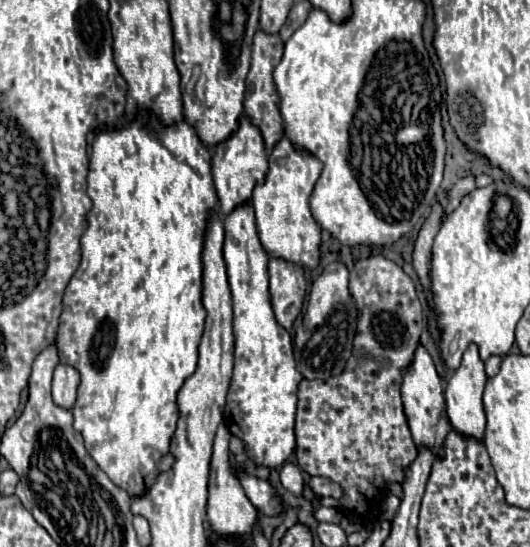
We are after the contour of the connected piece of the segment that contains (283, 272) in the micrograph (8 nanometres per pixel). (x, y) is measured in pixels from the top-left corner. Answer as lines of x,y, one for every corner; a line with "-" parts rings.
270,259
268,271
270,271
270,299
276,321
290,331
294,319
302,309
306,295
304,273
298,265
292,265
282,259

